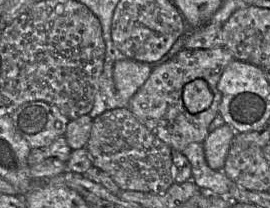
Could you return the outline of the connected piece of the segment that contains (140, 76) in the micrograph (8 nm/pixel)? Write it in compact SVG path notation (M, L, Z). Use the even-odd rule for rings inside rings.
M130 58L117 61L113 69L113 78L120 97L129 102L148 79L151 71L150 63L139 62Z

